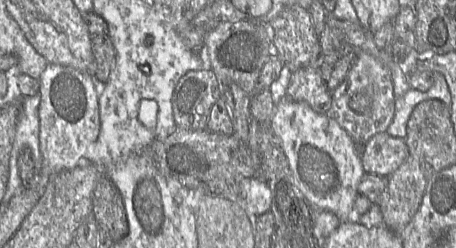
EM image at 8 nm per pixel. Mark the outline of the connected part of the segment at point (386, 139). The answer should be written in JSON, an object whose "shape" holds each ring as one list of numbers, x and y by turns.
{"shape":[[386,132,374,135,360,147,365,173,382,177,391,175,410,155,404,139]]}

